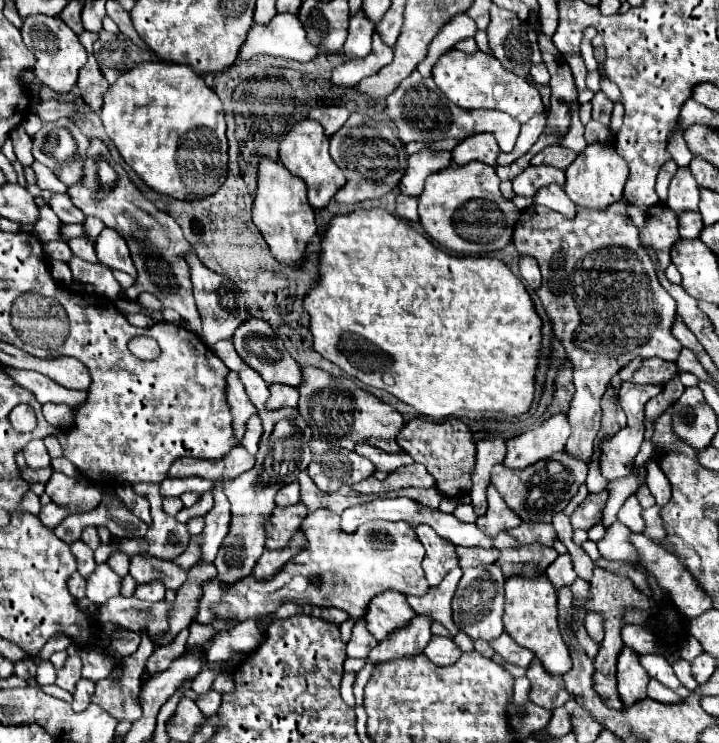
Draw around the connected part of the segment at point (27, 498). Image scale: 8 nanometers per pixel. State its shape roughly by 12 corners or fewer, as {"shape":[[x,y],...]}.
{"shape":[[32,491],[24,495],[22,509],[34,515],[42,509]]}

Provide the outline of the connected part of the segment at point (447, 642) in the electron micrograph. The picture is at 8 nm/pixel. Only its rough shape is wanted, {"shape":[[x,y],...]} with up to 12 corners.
{"shape":[[432,635],[424,653],[434,665],[462,655],[450,637]]}

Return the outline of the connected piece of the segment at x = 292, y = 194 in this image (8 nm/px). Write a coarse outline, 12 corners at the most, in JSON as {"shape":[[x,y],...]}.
{"shape":[[258,159],[252,221],[274,257],[300,263],[318,231],[302,179]]}

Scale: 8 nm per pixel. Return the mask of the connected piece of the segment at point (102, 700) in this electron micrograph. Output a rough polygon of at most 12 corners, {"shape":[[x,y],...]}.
{"shape":[[142,633],[120,683],[96,683],[92,703],[118,721],[140,719],[140,687],[154,653]]}

